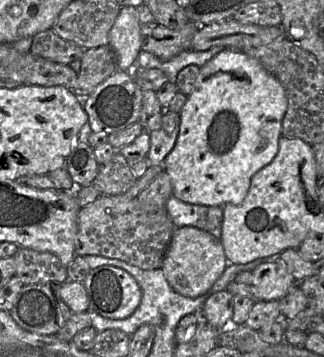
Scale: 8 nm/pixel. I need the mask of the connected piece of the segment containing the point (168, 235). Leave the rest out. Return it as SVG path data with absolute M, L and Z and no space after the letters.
M126 195L100 196L80 208L75 244L77 256L102 256L119 259L143 270L162 267L163 257L177 229L166 209L145 212L136 198Z

